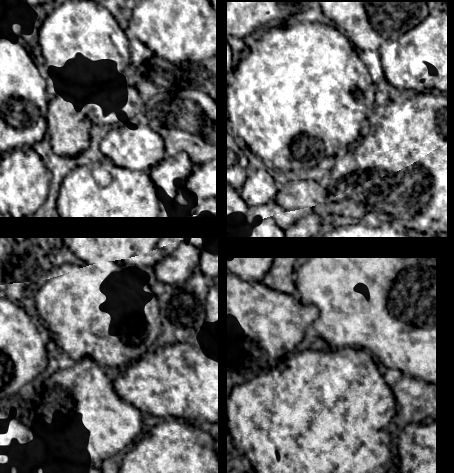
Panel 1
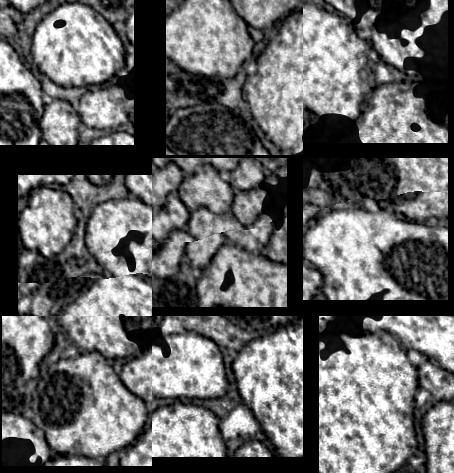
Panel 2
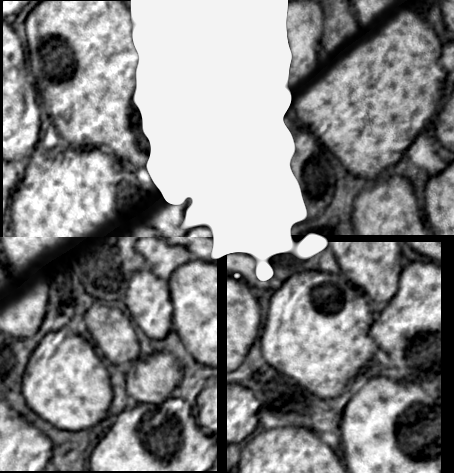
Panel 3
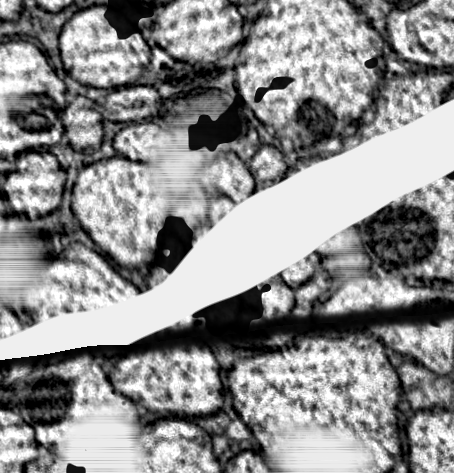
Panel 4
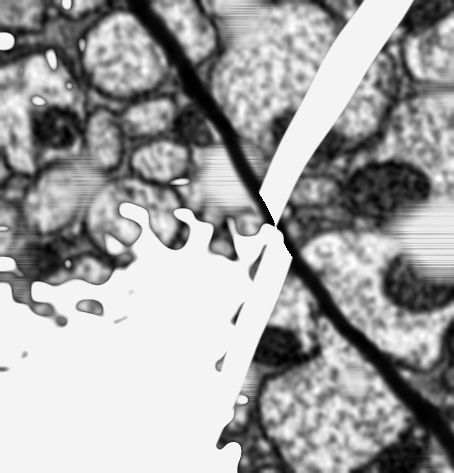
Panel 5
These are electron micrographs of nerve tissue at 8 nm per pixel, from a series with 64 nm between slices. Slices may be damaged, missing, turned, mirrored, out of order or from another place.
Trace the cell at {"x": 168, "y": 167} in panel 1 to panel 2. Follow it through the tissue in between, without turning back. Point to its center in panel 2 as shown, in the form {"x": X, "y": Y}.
{"x": 159, "y": 182}

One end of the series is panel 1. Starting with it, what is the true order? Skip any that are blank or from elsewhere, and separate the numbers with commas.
1, 5, 4, 3, 2

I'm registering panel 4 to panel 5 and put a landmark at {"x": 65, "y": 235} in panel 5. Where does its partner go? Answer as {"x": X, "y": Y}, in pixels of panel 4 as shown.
{"x": 55, "y": 221}

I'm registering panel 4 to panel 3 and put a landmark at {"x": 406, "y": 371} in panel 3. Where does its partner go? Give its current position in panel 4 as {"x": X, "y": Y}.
{"x": 39, "y": 371}

